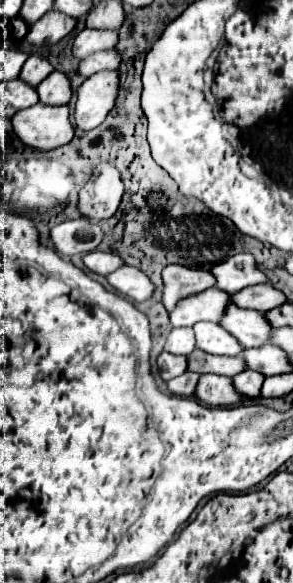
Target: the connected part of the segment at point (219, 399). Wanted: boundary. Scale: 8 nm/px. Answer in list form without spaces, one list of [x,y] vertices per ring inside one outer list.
[[[201,375],[195,395],[197,399],[201,399],[205,405],[211,405],[211,407],[235,405],[245,401],[245,395],[241,395],[233,387],[233,381],[221,375]]]

